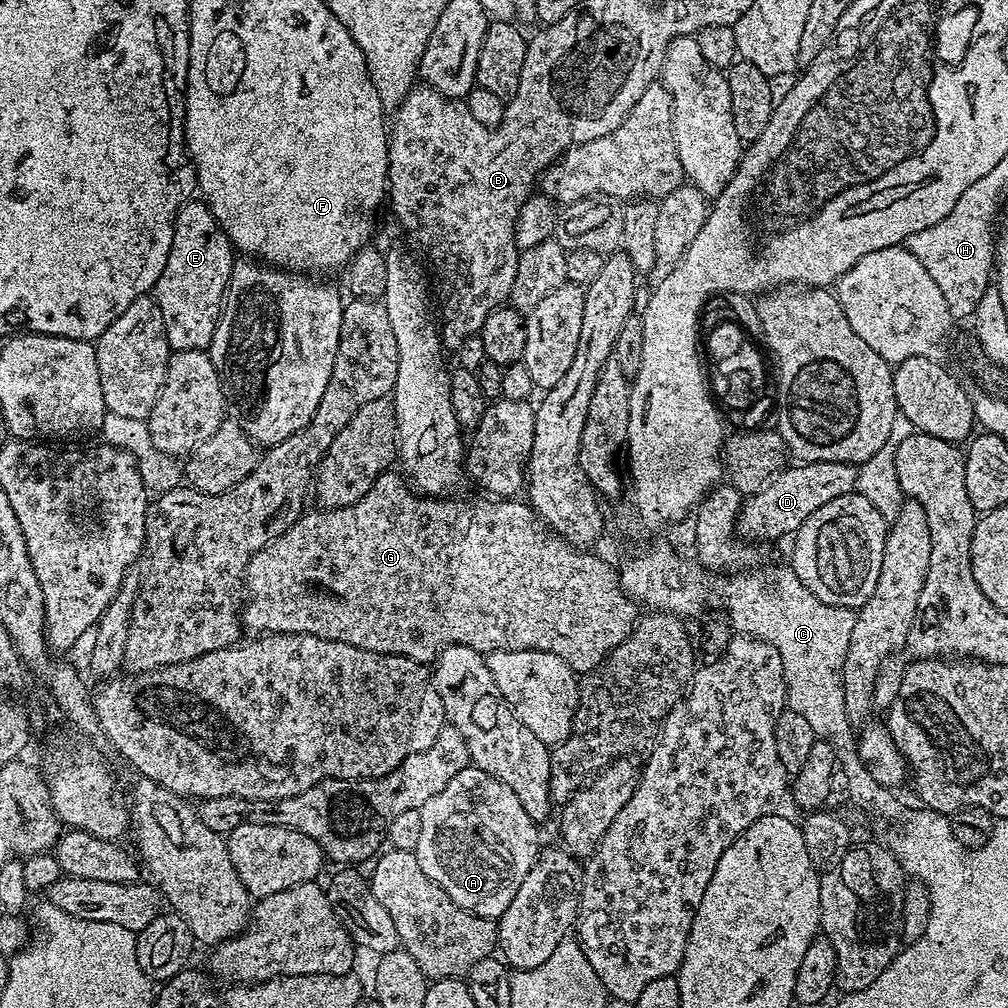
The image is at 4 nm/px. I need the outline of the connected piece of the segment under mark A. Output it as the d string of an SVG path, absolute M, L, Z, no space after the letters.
M474 766L464 768L462 774L454 774L449 784L419 810L422 814L422 835L418 837L415 854L418 866L422 866L422 874L438 882L438 886L442 886L442 890L446 890L446 894L450 894L462 910L498 921L542 851L537 821L522 810L522 802L518 802L510 786Z

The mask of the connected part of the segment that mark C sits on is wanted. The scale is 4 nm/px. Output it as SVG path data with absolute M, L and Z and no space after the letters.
M790 566L764 568L761 572L748 570L748 580L744 580L744 584L736 584L736 600L732 600L732 604L736 604L736 620L748 628L744 635L755 636L757 640L764 640L778 650L784 667L784 681L788 687L787 707L802 714L802 718L814 726L814 734L821 740L827 740L836 749L837 761L848 756L848 748L858 748L857 737L846 714L846 698L842 690L844 655L846 646L850 646L856 612L842 606L827 605L816 598L795 576Z

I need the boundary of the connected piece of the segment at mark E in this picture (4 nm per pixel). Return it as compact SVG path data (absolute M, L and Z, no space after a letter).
M189 198L176 215L170 258L166 258L162 278L158 278L154 289L154 299L158 310L162 310L162 322L166 326L166 338L172 352L203 352L212 345L233 263L233 246L214 214L203 200Z

